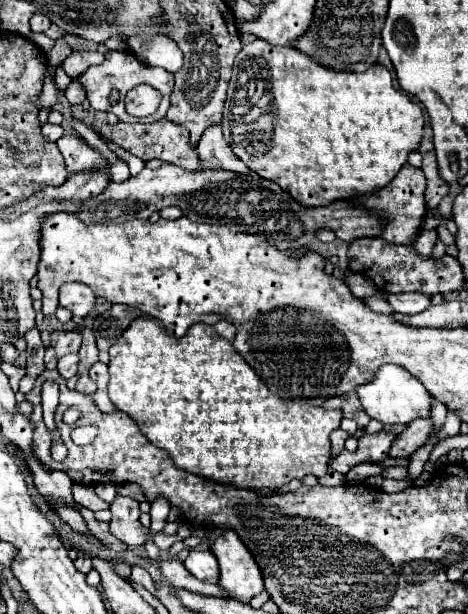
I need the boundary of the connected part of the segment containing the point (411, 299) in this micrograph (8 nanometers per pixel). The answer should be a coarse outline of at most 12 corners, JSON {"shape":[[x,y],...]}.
{"shape":[[424,293],[388,295],[398,313],[416,315],[430,307]]}

